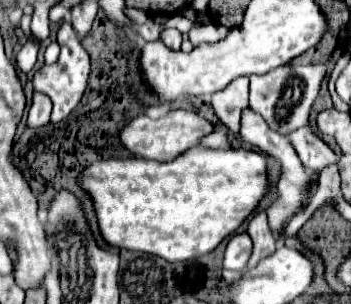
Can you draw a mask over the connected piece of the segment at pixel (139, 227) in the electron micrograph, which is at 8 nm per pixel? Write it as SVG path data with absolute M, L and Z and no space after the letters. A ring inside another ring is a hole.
M197 146L173 162L111 158L91 164L81 178L81 186L93 196L101 234L111 246L155 254L167 262L187 262L213 252L227 236L235 234L239 226L257 212L261 200L271 192L267 156L247 148L213 150Z

